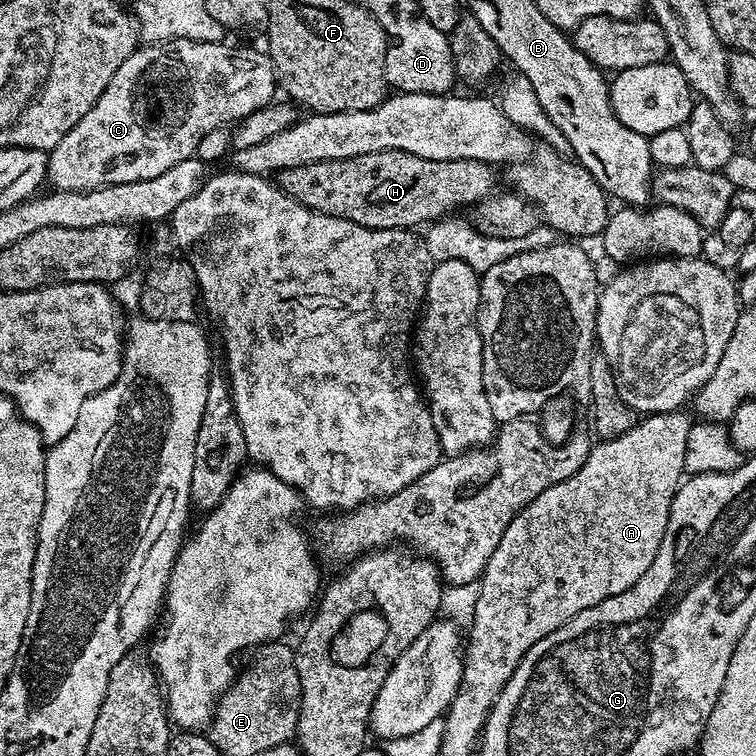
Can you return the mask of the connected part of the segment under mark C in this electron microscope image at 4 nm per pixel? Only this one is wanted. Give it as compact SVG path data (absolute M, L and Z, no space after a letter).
M166 40L145 43L142 51L138 50L134 54L130 54L127 64L118 66L114 78L110 78L106 90L102 90L98 102L94 102L94 106L90 106L90 110L86 110L86 114L82 114L78 126L74 126L74 130L70 130L70 134L66 134L66 138L62 138L62 142L58 142L58 146L54 146L48 152L47 183L57 192L89 192L111 184L158 178L158 174L166 174L166 170L170 170L170 166L178 166L178 162L193 159L199 142L210 131L244 120L250 114L254 114L254 110L265 108L267 104L273 103L275 96L272 95L275 92L278 92L276 71L267 51L260 49L259 52L256 48L231 48L228 42L202 42L201 40Z

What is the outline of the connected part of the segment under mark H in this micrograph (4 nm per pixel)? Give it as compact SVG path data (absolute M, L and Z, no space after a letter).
M382 150L374 154L358 154L358 158L342 158L341 160L327 160L326 162L310 162L306 166L294 166L286 168L279 173L278 184L283 188L284 193L290 198L294 198L302 206L306 206L312 212L321 212L327 216L334 218L342 218L354 222L363 228L381 228L382 230L390 230L391 228L407 228L409 230L419 229L419 224L425 226L431 225L433 222L440 222L445 219L455 208L471 209L480 203L481 200L487 200L489 196L497 191L496 176L493 165L483 164L477 160L435 160L434 158L418 158L418 154L410 154L409 152L399 152L398 150Z

